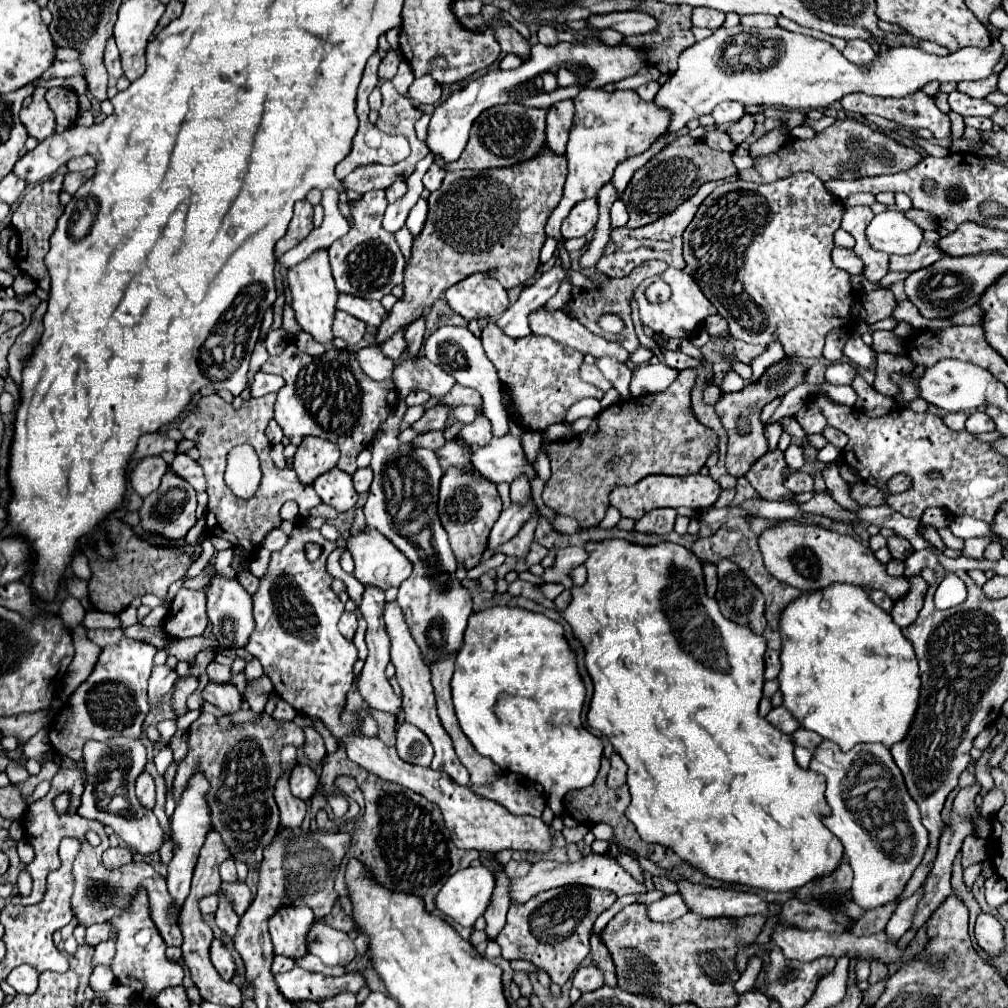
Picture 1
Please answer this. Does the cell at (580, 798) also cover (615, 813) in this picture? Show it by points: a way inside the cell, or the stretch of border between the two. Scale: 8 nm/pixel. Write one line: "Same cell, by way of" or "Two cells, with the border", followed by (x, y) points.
Same cell, by way of (599, 812)

